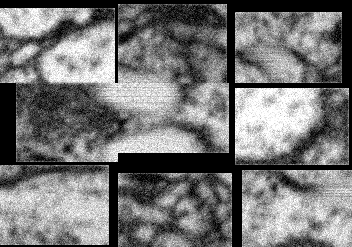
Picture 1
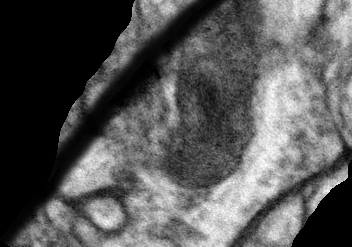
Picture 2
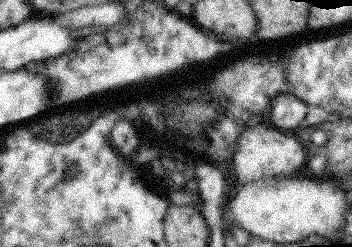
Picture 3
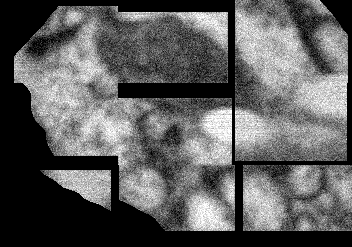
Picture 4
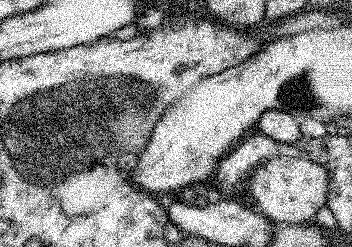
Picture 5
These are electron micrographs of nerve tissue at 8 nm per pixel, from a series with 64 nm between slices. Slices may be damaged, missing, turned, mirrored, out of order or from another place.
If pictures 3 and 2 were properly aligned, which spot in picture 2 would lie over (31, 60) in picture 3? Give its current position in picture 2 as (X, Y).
(324, 25)

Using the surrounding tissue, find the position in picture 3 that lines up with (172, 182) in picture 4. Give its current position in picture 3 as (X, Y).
(203, 207)

